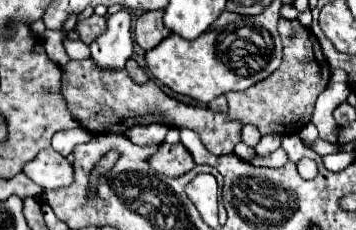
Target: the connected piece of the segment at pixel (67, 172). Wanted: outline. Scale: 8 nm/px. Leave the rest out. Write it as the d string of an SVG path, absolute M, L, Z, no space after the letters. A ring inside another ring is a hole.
M53 147L41 149L33 161L23 165L23 173L45 189L59 189L73 183L73 165Z

